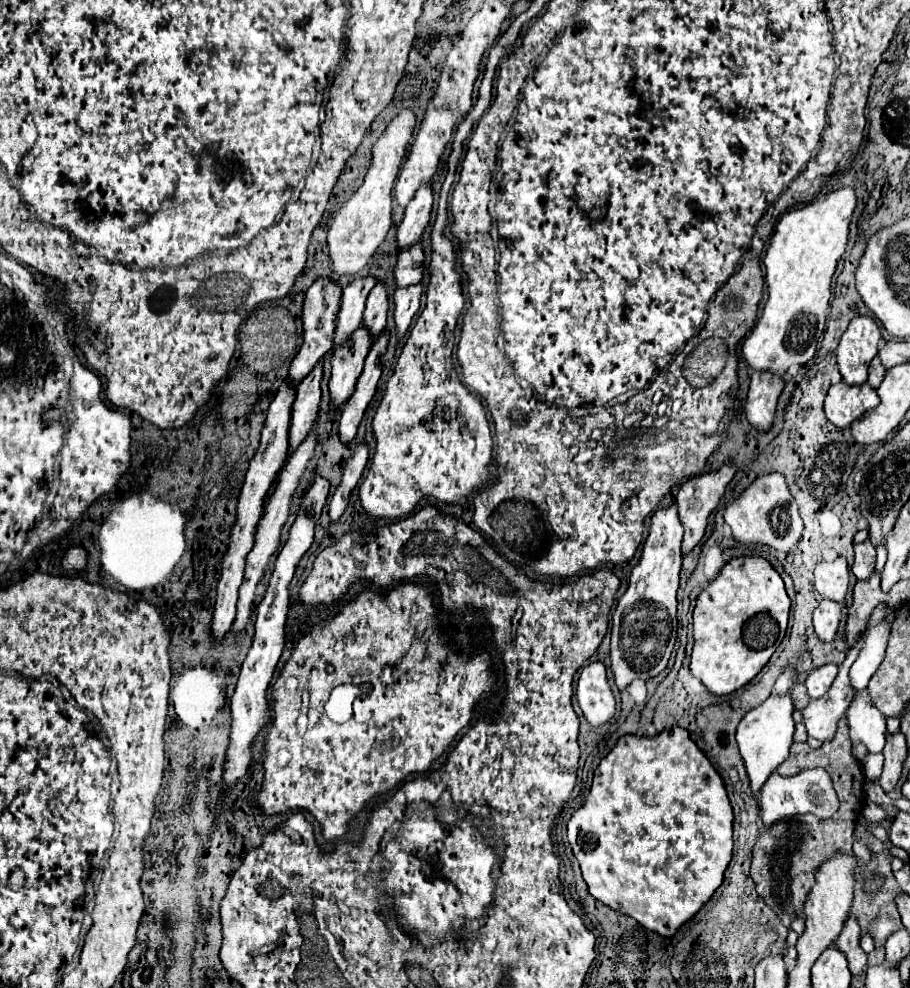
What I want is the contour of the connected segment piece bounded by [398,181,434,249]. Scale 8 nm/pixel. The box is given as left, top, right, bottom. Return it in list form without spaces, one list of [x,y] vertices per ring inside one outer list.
[[[432,181],[420,185],[420,189],[416,191],[414,199],[408,203],[406,207],[406,215],[402,225],[398,227],[398,247],[404,249],[408,245],[414,245],[420,241],[424,229],[430,223],[430,215],[432,215],[432,203],[434,203],[434,195],[432,195]]]

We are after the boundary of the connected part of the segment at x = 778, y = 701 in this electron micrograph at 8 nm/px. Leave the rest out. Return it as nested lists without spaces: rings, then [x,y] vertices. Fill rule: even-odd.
[[[784,695],[784,697],[768,697],[762,705],[758,705],[752,711],[748,711],[742,717],[740,725],[738,725],[736,741],[738,741],[740,755],[742,755],[744,765],[746,765],[746,773],[748,773],[750,789],[752,789],[754,797],[760,797],[760,789],[766,783],[766,779],[788,757],[788,749],[792,745],[792,735],[794,735],[792,711],[794,711],[794,705],[792,705],[790,695]]]

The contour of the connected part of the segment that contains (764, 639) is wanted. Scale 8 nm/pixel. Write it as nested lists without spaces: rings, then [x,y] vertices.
[[[744,555],[730,559],[718,577],[708,583],[708,587],[698,595],[696,607],[693,611],[693,637],[692,659],[690,671],[698,677],[704,687],[714,695],[728,695],[748,681],[752,681],[762,667],[768,663],[772,653],[778,649],[786,625],[788,625],[788,611],[790,611],[790,597],[786,595],[784,581],[778,571],[758,555]]]

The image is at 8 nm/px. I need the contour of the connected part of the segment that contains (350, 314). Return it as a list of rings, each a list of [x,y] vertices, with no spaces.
[[[368,275],[368,277],[356,277],[348,287],[344,287],[334,347],[340,345],[344,341],[344,337],[350,337],[352,331],[356,329],[356,325],[360,325],[364,305],[366,305],[366,297],[368,297],[368,293],[374,285],[376,285],[376,279],[372,275]]]

